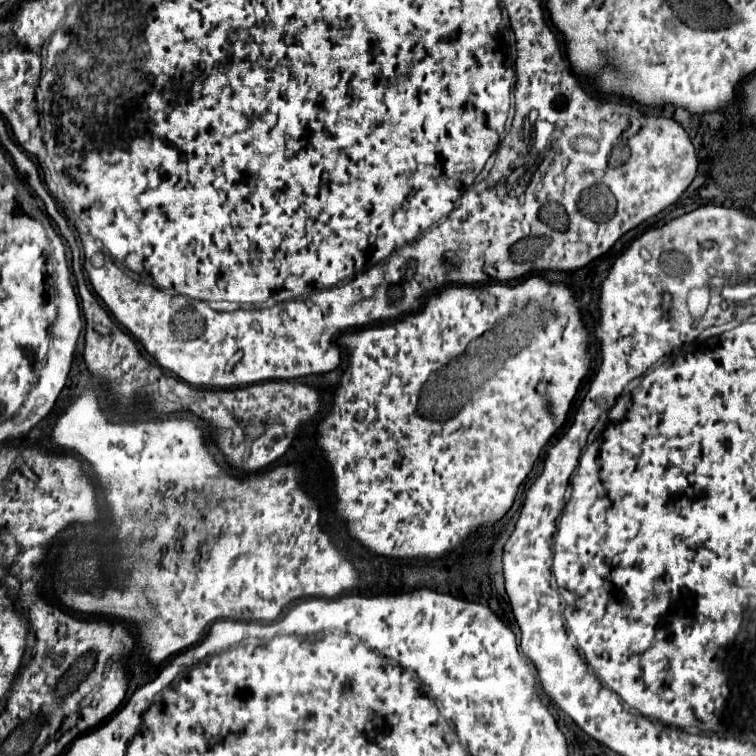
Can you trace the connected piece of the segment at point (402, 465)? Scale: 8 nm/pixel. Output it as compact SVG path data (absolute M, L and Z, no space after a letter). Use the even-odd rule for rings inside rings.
M531 276L523 282L517 282L517 284L489 284L487 286L451 286L451 288L445 288L441 290L439 294L433 294L431 298L427 298L425 306L417 312L417 314L409 314L405 316L403 320L395 322L395 324L379 324L379 326L371 326L371 328L365 328L365 330L359 330L359 332L353 332L353 334L345 334L339 338L339 344L341 346L347 346L349 348L349 368L347 372L343 374L341 378L341 386L339 390L335 392L335 400L333 400L333 408L331 412L321 420L319 424L319 438L317 438L317 444L321 446L325 458L329 460L331 468L333 468L333 474L335 474L335 494L337 494L337 514L341 520L347 522L349 526L349 534L359 540L363 546L367 546L371 552L375 554L383 554L383 556L393 556L393 558L441 558L445 556L447 552L451 552L455 546L459 546L467 536L469 532L481 528L481 526L493 526L497 520L501 520L505 516L505 512L511 508L513 500L515 500L515 494L517 494L517 488L519 484L527 478L527 474L531 472L535 460L539 458L541 454L541 448L547 444L547 440L553 436L553 432L565 422L565 416L567 416L567 410L569 410L569 404L573 400L573 396L577 394L577 388L579 388L579 382L583 380L583 376L587 374L589 370L589 352L587 352L587 342L589 342L589 336L583 328L583 322L581 322L581 314L579 314L579 308L575 304L575 298L573 298L573 292L563 286L563 284L549 284L547 280L539 278L539 276ZM359 412L365 412L365 418L359 420L357 414Z

